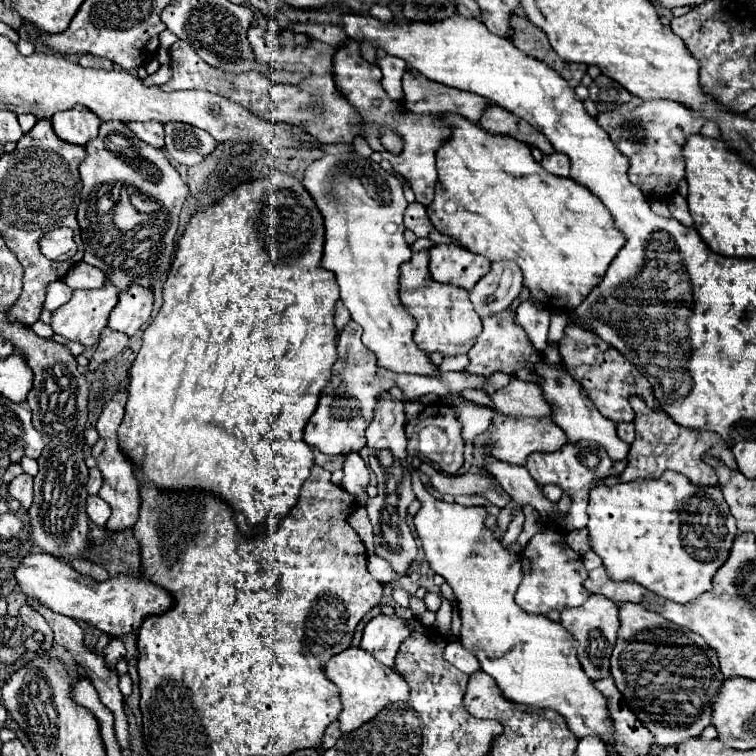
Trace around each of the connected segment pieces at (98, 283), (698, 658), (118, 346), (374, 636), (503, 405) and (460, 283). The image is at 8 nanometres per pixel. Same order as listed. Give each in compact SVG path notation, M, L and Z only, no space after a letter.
M79 262L77 266L73 266L73 270L69 270L69 274L63 278L63 282L69 286L69 288L79 288L79 290L93 290L93 288L101 288L105 284L105 274L95 268L95 266L89 266L85 262Z
M641 604L619 606L619 636L611 654L611 676L617 690L623 694L627 706L637 714L637 718L651 730L659 746L675 746L693 736L699 736L703 728L711 722L711 704L721 690L721 670L717 666L717 654L705 644L705 640L691 630L665 620L661 614L643 608Z
M103 330L101 334L101 340L97 344L97 352L93 356L93 360L89 362L89 368L95 370L101 362L107 362L111 358L115 358L125 346L127 346L127 340L129 336L127 334L121 334L121 332L113 332L113 330Z
M379 614L371 618L363 630L361 648L371 652L381 664L395 666L395 654L401 642L411 634L409 624L399 616Z
M511 378L507 386L491 394L491 402L491 410L511 418L551 416L551 406L545 402L541 388L531 386L531 382L521 382L517 378Z
M455 244L435 246L429 250L429 254L429 272L433 280L441 284L453 284L463 290L471 290L489 272L491 264L489 258L473 254Z

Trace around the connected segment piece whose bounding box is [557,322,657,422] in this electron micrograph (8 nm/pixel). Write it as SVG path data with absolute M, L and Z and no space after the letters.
M569 322L557 348L559 348L561 360L565 364L565 370L581 382L581 386L585 388L585 392L589 394L589 398L593 400L593 404L605 418L609 418L613 422L633 422L633 408L629 406L629 396L643 398L643 402L649 408L657 406L657 404L653 404L653 390L651 390L647 378L643 378L629 360L625 360L617 350L613 350L597 334L587 332L583 328L579 328L577 324Z

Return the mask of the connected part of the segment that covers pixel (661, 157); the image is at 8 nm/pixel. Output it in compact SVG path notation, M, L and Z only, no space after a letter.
M633 98L615 110L599 112L597 122L605 128L613 144L617 144L617 148L629 158L629 180L639 186L645 196L663 198L675 194L679 182L685 178L685 160L681 150L687 138L701 130L705 118L677 102Z

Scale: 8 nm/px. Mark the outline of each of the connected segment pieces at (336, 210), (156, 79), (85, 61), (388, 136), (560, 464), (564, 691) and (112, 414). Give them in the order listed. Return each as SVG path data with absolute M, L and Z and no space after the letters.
M355 152L343 156L323 156L315 160L311 166L307 166L303 172L303 188L311 194L325 220L323 268L335 274L341 300L345 308L351 312L351 318L363 328L363 344L377 356L377 366L405 374L435 374L439 372L437 366L431 364L427 354L423 350L417 350L417 344L413 342L417 322L401 306L399 300L399 266L411 258L411 248L403 238L403 212L409 204L405 200L403 186L391 174L351 172L349 166L353 160L357 160Z
M163 64L153 76L147 76L143 82L145 82L147 86L161 86L161 84L165 84L169 78L171 78L171 66L169 66L169 64Z
M83 54L79 56L79 64L81 66L89 66L89 68L105 68L105 70L111 70L113 64L105 58L99 58L99 56L93 56L93 54Z
M385 128L385 130L381 132L379 140L381 140L381 144L383 144L383 148L385 148L387 152L391 152L391 154L401 154L401 152L403 152L403 140L401 140L401 136L397 136L397 134L395 134L393 130L389 130L389 128Z
M567 442L561 450L553 452L553 454L531 454L527 458L525 468L529 470L529 474L533 476L533 480L537 484L555 484L559 486L569 498L571 498L571 508L563 520L563 528L567 532L571 530L581 530L587 526L587 502L589 502L589 490L591 490L591 482L595 480L605 480L611 476L619 476L619 472L613 470L613 462L611 458L605 454L605 450L601 450L601 446L597 446L595 442Z
M411 470L411 482L421 502L413 524L423 542L425 560L433 572L445 578L457 598L461 614L459 642L477 656L481 670L495 680L501 696L509 702L555 710L579 740L597 736L605 744L613 744L615 730L605 696L595 690L593 680L581 670L573 636L561 624L545 616L525 614L515 604L513 596L521 580L521 564L519 558L507 552L501 542L493 538L491 530L485 528L485 508L467 508L437 500L427 492L415 470Z
M123 384L119 388L115 398L105 406L103 414L99 416L99 420L95 424L95 430L99 432L99 442L93 446L93 458L97 460L97 468L103 474L103 486L99 490L99 496L113 508L113 514L107 520L109 530L133 528L133 524L139 518L139 506L141 506L139 486L133 476L133 464L121 454L121 450L117 446L117 426L121 424L121 418L125 416L125 398L127 398L127 384Z

